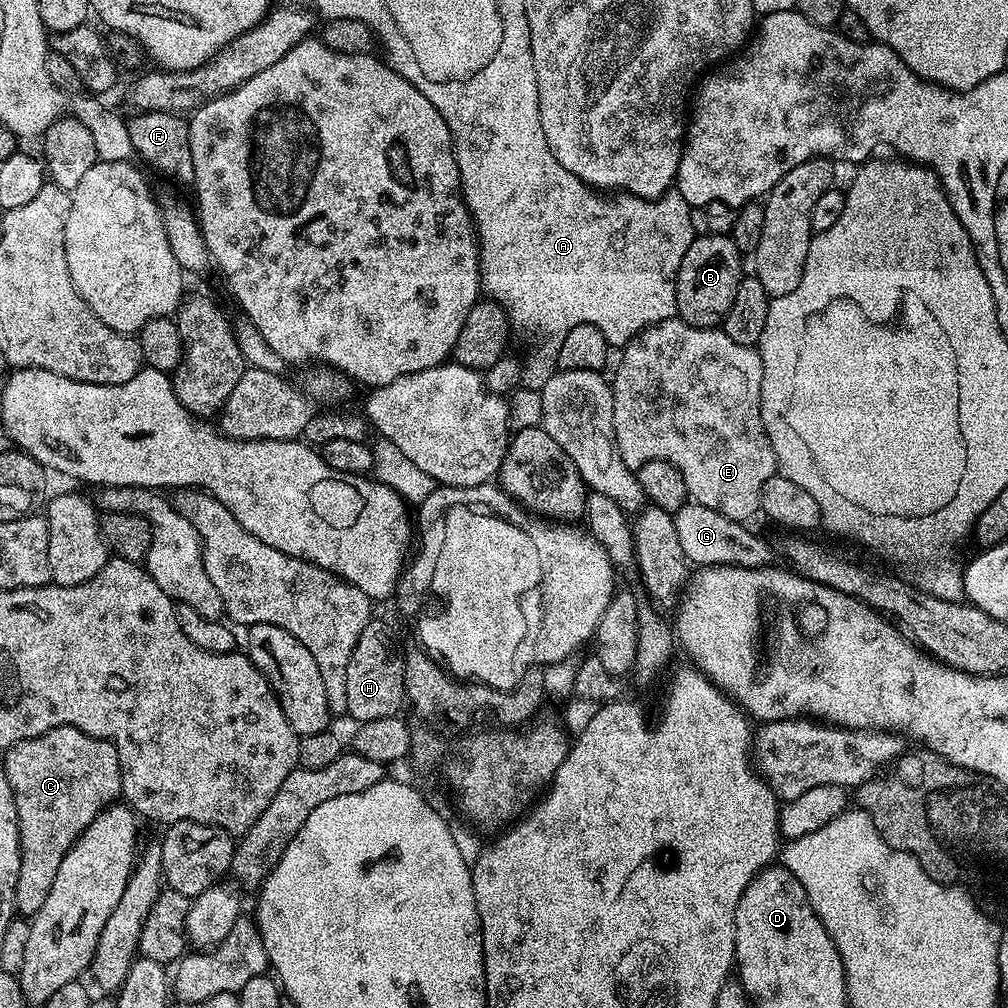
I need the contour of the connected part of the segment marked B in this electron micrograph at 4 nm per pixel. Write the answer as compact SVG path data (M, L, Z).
M731 235L692 239L676 275L676 316L690 326L720 328L734 302L734 294L738 294L742 279L740 260L742 253L734 246Z

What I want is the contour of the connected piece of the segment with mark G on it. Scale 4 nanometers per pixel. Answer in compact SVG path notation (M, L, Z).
M695 502L683 505L673 515L676 533L679 537L680 545L689 563L696 566L712 567L714 565L738 565L740 568L760 568L771 565L774 560L774 550L769 544L752 531L748 530L741 521L722 515L720 511L711 510L710 507L702 506Z

